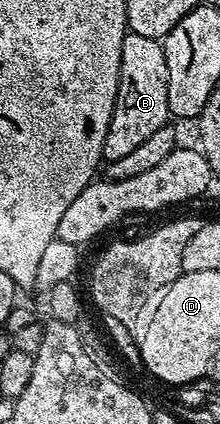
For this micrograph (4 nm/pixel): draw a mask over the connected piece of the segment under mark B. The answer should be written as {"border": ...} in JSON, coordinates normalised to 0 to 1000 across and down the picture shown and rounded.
{"border":[[[577,75],[545,113],[545,198],[527,208],[527,245],[509,255],[491,321],[473,321],[468,375],[505,382],[582,368],[582,358],[655,340],[691,311],[773,285],[764,151],[745,142],[732,97]]]}

